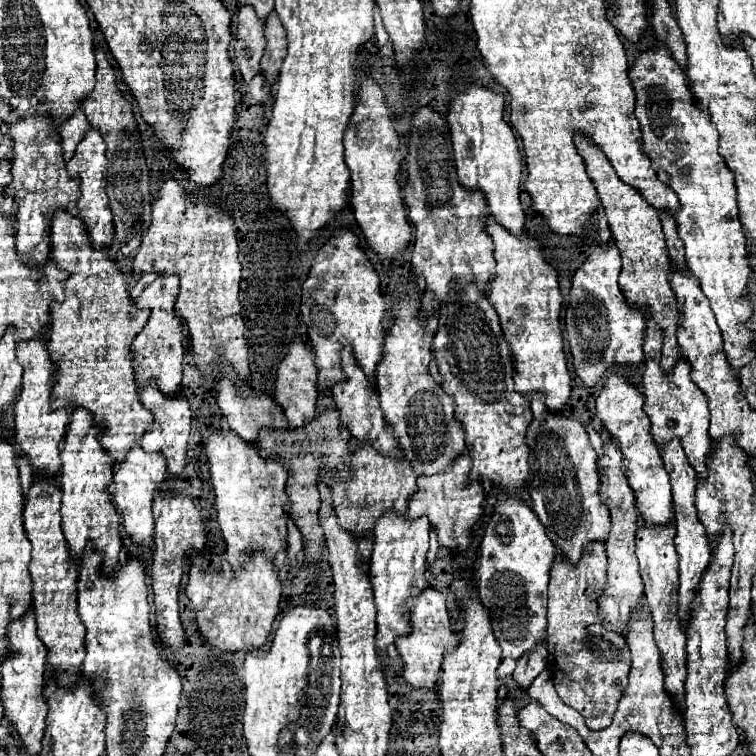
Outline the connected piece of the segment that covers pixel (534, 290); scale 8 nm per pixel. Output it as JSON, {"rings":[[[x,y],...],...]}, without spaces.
{"rings":[[[490,215],[484,231],[494,241],[496,275],[490,283],[488,299],[496,307],[504,331],[504,339],[512,349],[516,391],[526,395],[534,391],[546,393],[546,407],[560,411],[570,397],[570,371],[566,365],[560,309],[562,293],[558,289],[558,271],[546,263],[544,247],[528,233],[512,235]]]}

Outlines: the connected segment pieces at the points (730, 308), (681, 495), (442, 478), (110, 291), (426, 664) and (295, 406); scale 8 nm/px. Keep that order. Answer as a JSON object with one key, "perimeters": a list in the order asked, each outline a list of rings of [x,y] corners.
{"perimeters":[[[[660,43],[652,49],[642,51],[632,69],[630,69],[630,81],[634,85],[636,93],[636,119],[640,123],[642,131],[642,143],[646,149],[646,155],[652,161],[654,171],[658,173],[658,179],[666,183],[680,201],[678,211],[674,213],[676,225],[678,225],[678,235],[684,241],[686,247],[686,265],[688,271],[692,271],[700,279],[702,293],[708,297],[710,307],[716,315],[718,327],[724,337],[724,351],[728,357],[728,363],[732,365],[734,371],[744,367],[746,363],[752,361],[752,333],[746,327],[746,321],[752,315],[752,307],[748,301],[742,301],[740,297],[746,293],[746,285],[750,279],[750,261],[748,261],[748,251],[746,251],[746,237],[744,229],[740,223],[738,215],[738,201],[736,201],[736,187],[734,187],[734,175],[724,163],[722,155],[718,153],[718,135],[716,127],[708,119],[700,107],[696,107],[696,101],[692,99],[692,91],[686,81],[684,69],[668,55],[668,47],[660,47]]],[[[670,439],[664,445],[662,451],[662,459],[664,459],[664,467],[670,473],[670,481],[672,481],[672,503],[674,503],[674,521],[676,521],[676,537],[674,537],[674,545],[676,551],[680,555],[680,589],[678,589],[678,605],[680,605],[680,617],[684,619],[684,627],[690,619],[690,603],[694,599],[694,589],[696,583],[700,583],[700,577],[704,573],[704,569],[708,567],[710,561],[710,543],[708,543],[708,533],[704,529],[704,525],[698,519],[698,511],[694,507],[694,491],[696,491],[696,471],[694,467],[688,463],[688,457],[684,455],[682,443],[680,439]]],[[[460,453],[442,473],[418,477],[418,491],[408,499],[408,517],[416,519],[428,515],[432,527],[438,533],[438,541],[442,547],[464,551],[470,545],[470,529],[480,519],[482,501],[484,501],[484,487],[480,481],[468,481],[472,459],[468,453]]],[[[58,209],[54,219],[52,219],[52,259],[56,261],[56,265],[60,269],[66,271],[66,279],[62,281],[64,283],[64,301],[58,303],[58,301],[52,301],[52,307],[50,307],[50,317],[52,317],[52,323],[50,323],[50,339],[48,339],[48,347],[50,347],[50,353],[52,353],[52,359],[58,359],[58,371],[60,371],[60,379],[56,381],[56,387],[52,391],[52,407],[86,407],[92,415],[94,415],[94,421],[96,425],[100,425],[100,443],[106,451],[110,451],[112,455],[112,461],[122,461],[126,451],[134,445],[136,439],[140,439],[140,435],[150,427],[152,423],[152,413],[140,403],[138,399],[138,385],[136,385],[136,379],[134,379],[134,367],[132,367],[132,341],[136,337],[136,333],[144,327],[144,321],[148,321],[148,309],[138,309],[136,303],[132,301],[130,297],[130,289],[128,289],[128,283],[126,283],[126,273],[118,267],[118,261],[110,257],[110,247],[102,247],[102,249],[94,249],[92,241],[90,241],[90,235],[86,231],[86,225],[82,223],[82,219],[78,217],[72,217],[66,209]]],[[[426,587],[416,599],[408,599],[410,609],[410,633],[396,639],[396,649],[404,661],[404,679],[414,687],[436,687],[442,657],[458,645],[458,637],[452,637],[450,615],[444,603],[444,595],[432,587]]],[[[296,335],[292,339],[292,343],[288,345],[288,355],[280,361],[278,371],[276,371],[276,389],[274,389],[274,397],[276,401],[282,405],[284,415],[288,417],[288,425],[290,427],[300,427],[300,423],[308,423],[314,415],[316,415],[316,399],[318,399],[318,389],[316,389],[316,375],[318,369],[314,365],[314,353],[310,349],[310,345],[306,341],[300,339],[300,335]]]]}

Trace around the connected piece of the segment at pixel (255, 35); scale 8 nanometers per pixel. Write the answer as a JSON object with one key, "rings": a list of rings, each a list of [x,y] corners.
{"rings":[[[242,5],[238,11],[238,29],[234,41],[234,61],[244,77],[250,81],[260,71],[260,57],[264,53],[264,23],[252,11],[252,7]]]}

